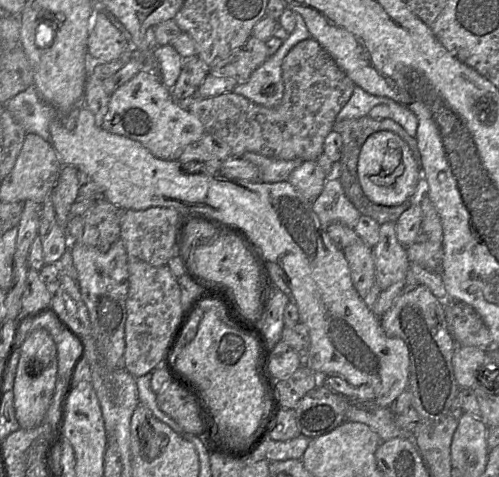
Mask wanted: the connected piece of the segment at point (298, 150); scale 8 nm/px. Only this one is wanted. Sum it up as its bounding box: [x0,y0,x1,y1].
[180,37,355,161]

